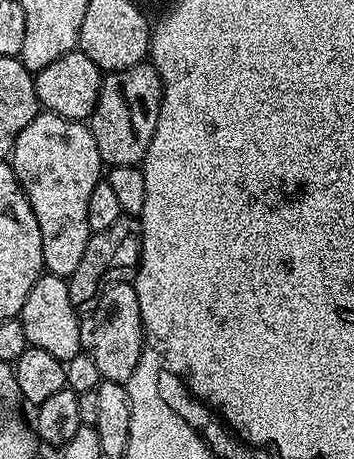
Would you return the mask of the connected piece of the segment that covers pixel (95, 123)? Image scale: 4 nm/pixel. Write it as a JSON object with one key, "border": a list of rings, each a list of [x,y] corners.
{"border":[[[150,63],[125,67],[125,71],[117,71],[104,76],[103,86],[99,89],[99,98],[89,118],[89,128],[97,143],[97,151],[101,155],[104,166],[139,165],[142,162],[143,156],[149,151],[149,143],[157,127],[157,115],[162,98],[163,81],[155,66]]]}

